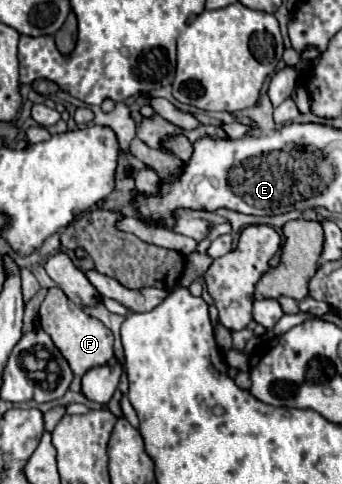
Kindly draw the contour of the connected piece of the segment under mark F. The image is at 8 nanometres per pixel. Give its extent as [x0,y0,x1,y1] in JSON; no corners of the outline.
[38,287,114,377]

